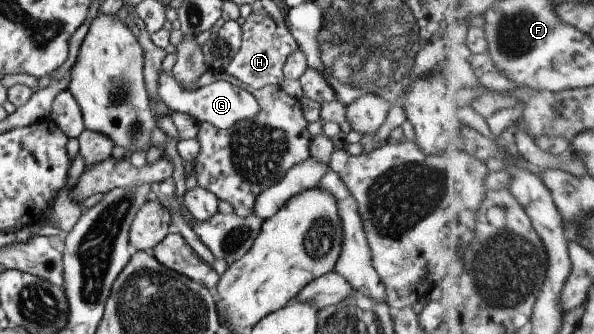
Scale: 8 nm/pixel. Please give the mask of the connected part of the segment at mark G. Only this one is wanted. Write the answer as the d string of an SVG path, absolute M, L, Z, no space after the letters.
M161 71L158 78L157 94L159 100L163 101L168 109L188 114L198 122L205 121L218 129L228 129L240 120L252 119L260 111L258 102L249 89L243 86L238 87L227 81L217 81L194 91L180 90L174 76Z

